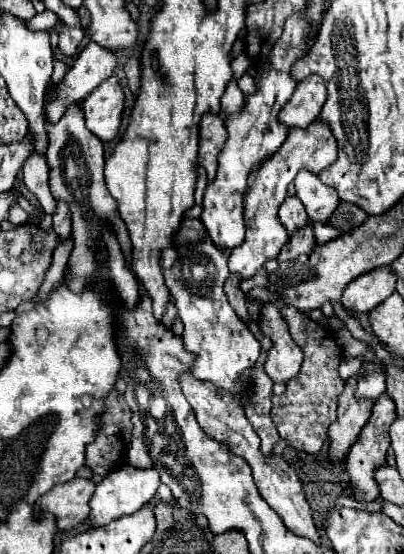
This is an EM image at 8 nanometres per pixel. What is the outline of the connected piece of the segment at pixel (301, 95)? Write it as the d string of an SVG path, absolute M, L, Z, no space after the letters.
M307 77L297 85L293 97L279 111L279 123L287 127L307 127L319 117L319 111L327 99L327 89L321 77Z

